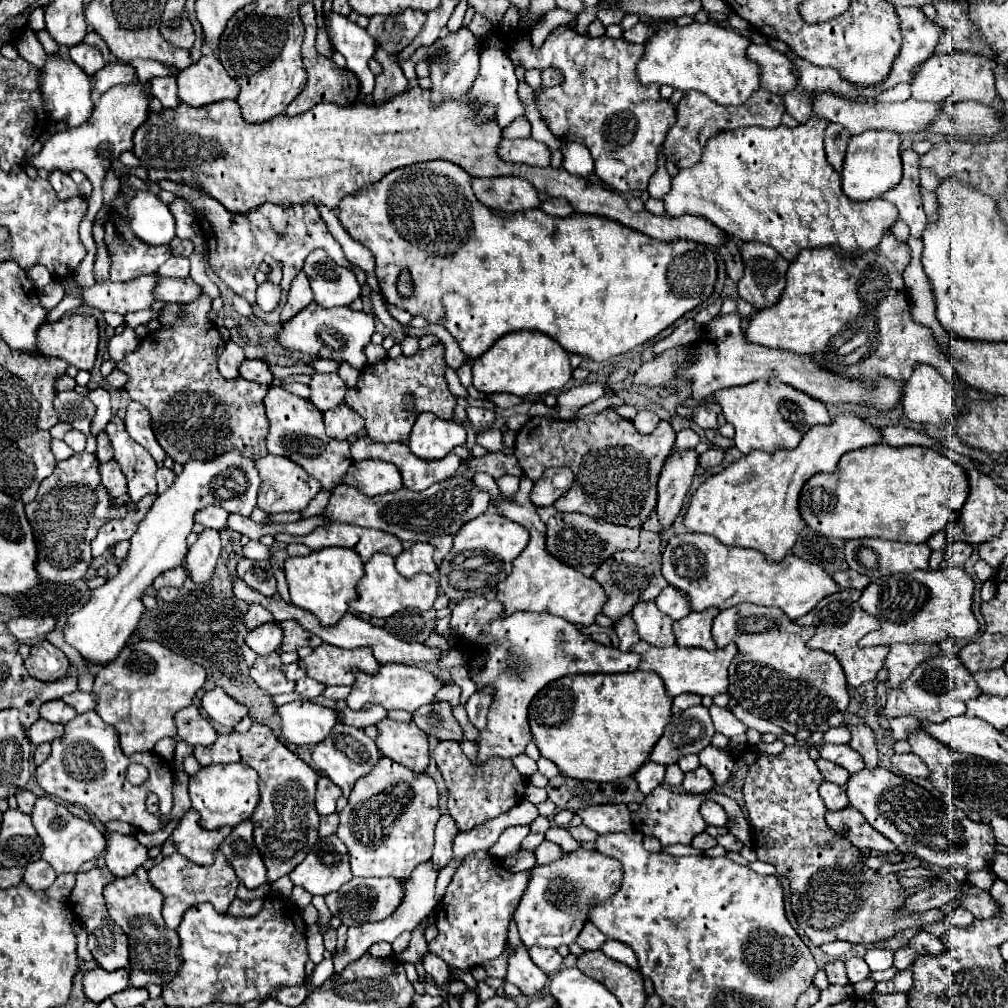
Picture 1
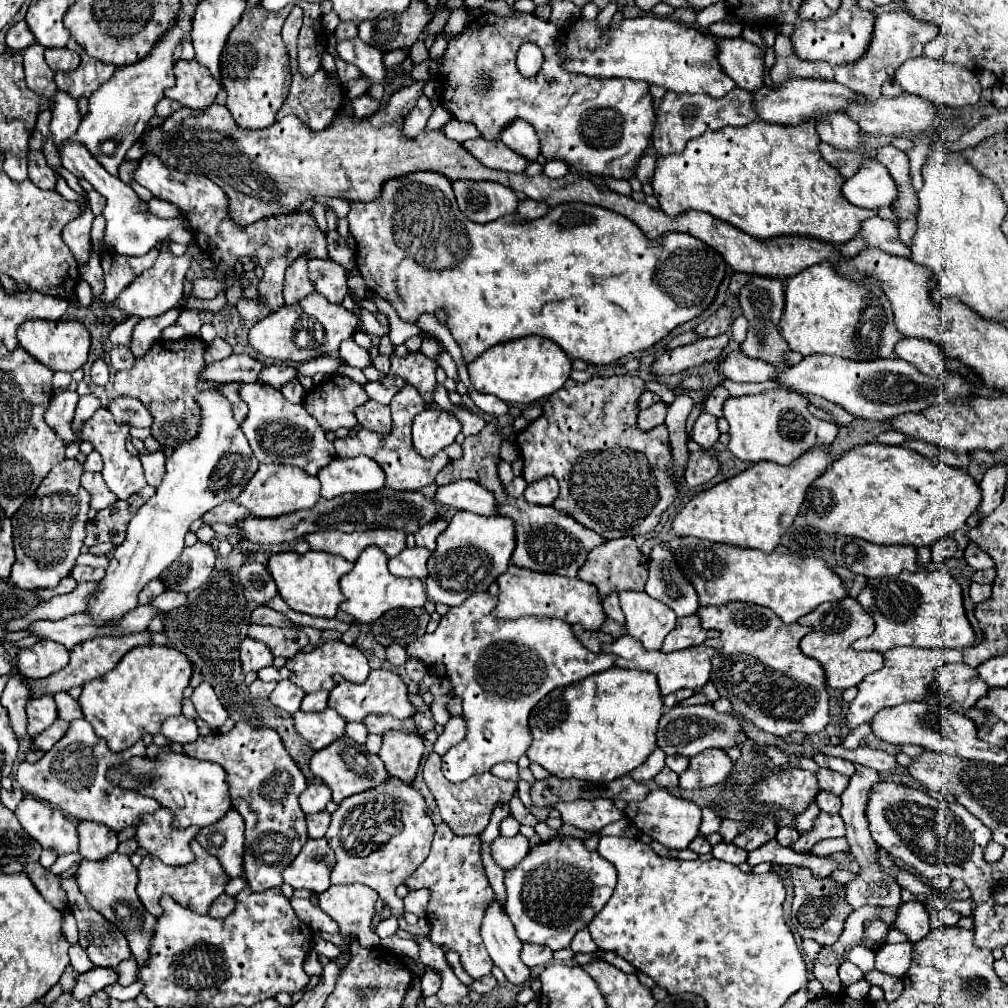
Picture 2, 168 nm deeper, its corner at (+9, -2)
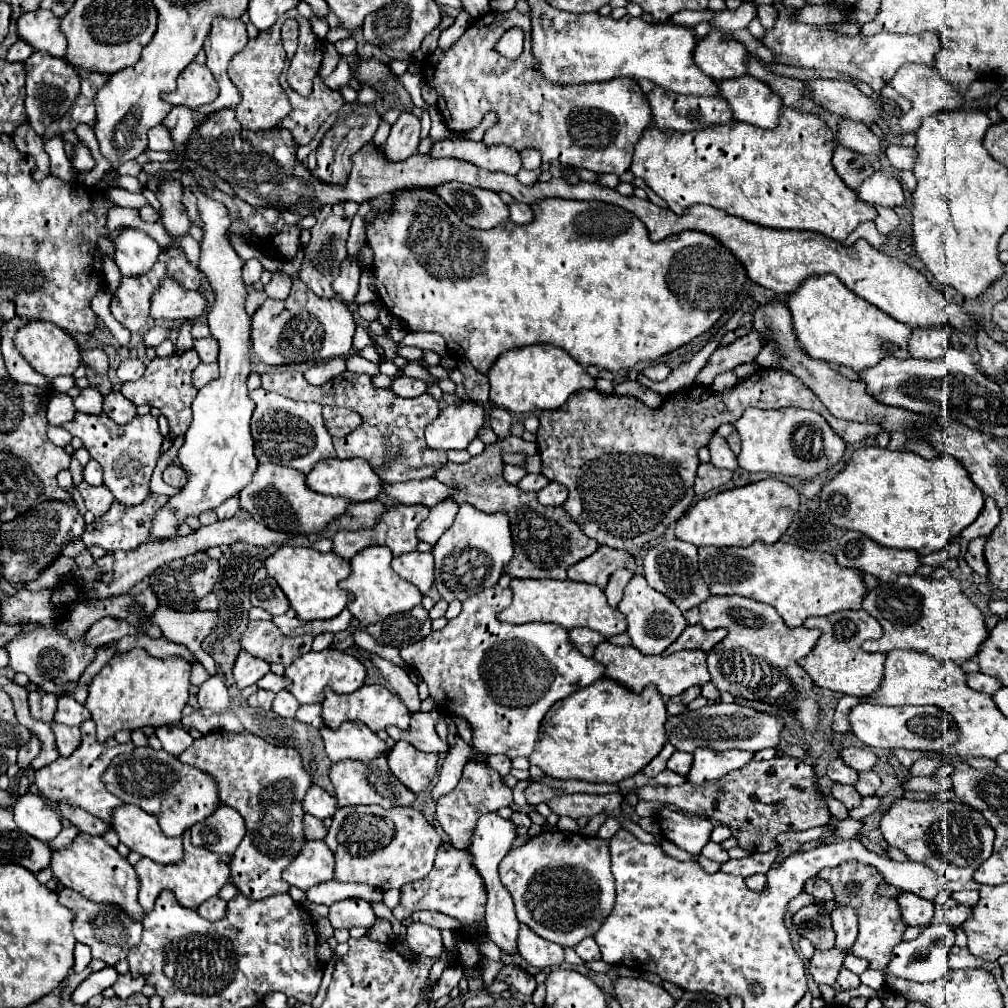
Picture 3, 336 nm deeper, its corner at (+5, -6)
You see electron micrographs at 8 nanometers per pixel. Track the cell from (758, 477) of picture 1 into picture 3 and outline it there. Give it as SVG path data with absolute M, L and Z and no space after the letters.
M767 478L743 488L733 488L709 498L699 500L685 516L675 524L675 536L695 546L751 546L755 540L765 544L777 542L793 520L799 508L799 492L787 484Z

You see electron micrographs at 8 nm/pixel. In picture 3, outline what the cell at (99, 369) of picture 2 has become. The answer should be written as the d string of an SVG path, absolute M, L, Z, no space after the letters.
M93 348L93 350L81 350L81 360L83 364L87 364L89 368L93 368L97 374L105 374L109 368L109 358L101 348Z

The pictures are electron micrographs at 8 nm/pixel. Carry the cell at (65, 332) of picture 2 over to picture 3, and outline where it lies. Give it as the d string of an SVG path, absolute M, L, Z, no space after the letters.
M31 320L27 326L21 326L15 332L13 338L15 348L21 352L21 356L45 378L53 380L55 376L63 376L63 374L73 374L75 368L81 364L81 352L79 352L79 344L77 340L67 334L65 330L61 330L57 324L53 322L43 322L43 320Z

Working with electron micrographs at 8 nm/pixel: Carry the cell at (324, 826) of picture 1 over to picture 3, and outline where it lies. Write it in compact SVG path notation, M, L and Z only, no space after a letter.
M311 814L303 816L303 830L305 830L307 840L317 840L327 834L327 830L323 828L323 822L319 818L313 818Z

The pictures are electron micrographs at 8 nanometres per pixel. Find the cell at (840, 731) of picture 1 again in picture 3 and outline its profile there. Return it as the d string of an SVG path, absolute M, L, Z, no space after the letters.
M975 672L975 674L967 674L967 686L977 690L977 692L995 694L1003 684L997 678L993 678L993 676L985 676L981 672Z

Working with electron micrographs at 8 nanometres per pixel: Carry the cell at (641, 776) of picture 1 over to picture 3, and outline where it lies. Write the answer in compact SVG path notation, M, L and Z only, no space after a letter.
M667 742L667 744L663 746L663 750L661 750L661 752L659 752L659 754L657 754L657 756L655 756L655 758L653 758L645 768L643 768L643 774L645 774L645 776L649 776L649 778L657 776L661 770L665 770L667 758L669 758L673 752L675 752L673 744L669 744L669 742Z

